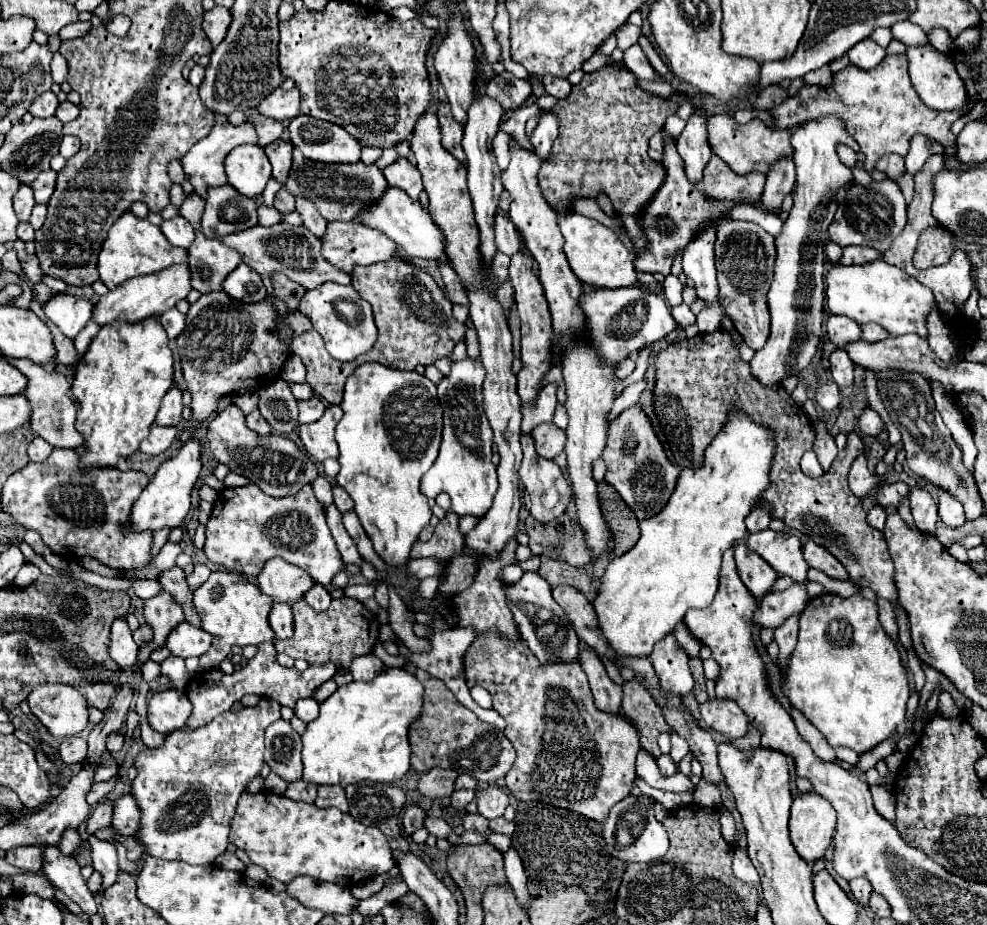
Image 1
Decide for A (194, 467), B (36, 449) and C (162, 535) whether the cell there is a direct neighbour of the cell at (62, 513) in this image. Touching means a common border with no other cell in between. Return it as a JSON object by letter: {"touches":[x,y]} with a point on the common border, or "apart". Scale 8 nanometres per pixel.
{"A":{"touches":[131,510]},"B":{"touches":[44,459]},"C":{"touches":[151,545]}}

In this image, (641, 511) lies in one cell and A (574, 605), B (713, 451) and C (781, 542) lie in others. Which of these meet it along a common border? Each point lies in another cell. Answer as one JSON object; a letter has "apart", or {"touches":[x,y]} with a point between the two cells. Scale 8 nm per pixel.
{"A":"apart","B":{"touches":[667,502]},"C":"apart"}

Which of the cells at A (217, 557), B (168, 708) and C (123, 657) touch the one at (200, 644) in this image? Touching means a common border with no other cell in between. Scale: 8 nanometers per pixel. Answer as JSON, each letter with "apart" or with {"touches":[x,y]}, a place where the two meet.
{"A":"apart","B":"apart","C":"apart"}

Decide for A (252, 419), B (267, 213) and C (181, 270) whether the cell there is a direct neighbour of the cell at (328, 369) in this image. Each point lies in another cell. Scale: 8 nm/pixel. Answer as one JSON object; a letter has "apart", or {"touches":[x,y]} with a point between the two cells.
{"A":"apart","B":"apart","C":"apart"}

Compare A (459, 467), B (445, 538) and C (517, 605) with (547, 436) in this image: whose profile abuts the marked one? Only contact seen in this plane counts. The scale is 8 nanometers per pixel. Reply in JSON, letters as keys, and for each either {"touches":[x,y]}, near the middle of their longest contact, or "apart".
{"A":"apart","B":"apart","C":"apart"}

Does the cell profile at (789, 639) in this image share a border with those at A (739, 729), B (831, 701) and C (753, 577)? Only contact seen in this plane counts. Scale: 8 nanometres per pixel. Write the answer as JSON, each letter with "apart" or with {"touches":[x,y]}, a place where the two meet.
{"A":"apart","B":{"touches":[795,644]},"C":"apart"}

